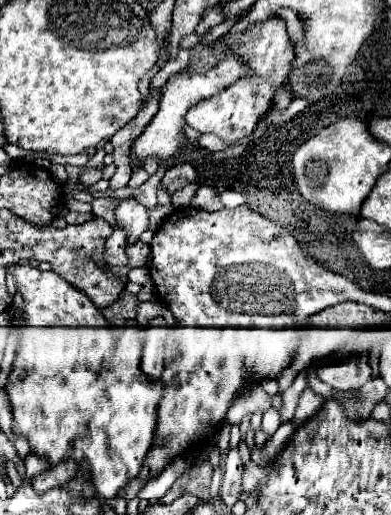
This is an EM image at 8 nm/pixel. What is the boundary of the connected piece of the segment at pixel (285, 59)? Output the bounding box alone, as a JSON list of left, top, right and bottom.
[185,16,295,144]

